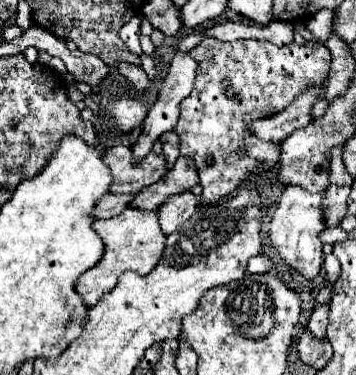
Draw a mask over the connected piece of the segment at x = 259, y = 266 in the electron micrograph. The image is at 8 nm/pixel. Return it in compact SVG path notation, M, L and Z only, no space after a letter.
M259 254L259 256L255 256L255 258L249 260L247 272L249 274L263 274L263 272L267 272L271 268L271 264L273 264L271 258L267 258L265 254Z

